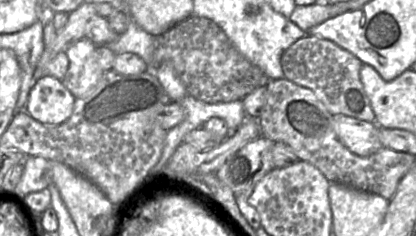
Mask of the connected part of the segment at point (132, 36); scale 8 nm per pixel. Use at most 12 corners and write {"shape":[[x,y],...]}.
{"shape":[[133,20],[105,46],[115,54],[137,54],[148,65],[155,36]]}

